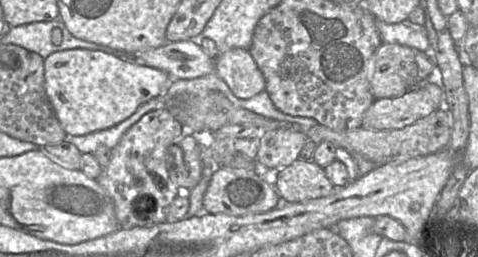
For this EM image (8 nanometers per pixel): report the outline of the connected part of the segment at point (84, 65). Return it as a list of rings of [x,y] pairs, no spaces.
[[[67,49],[62,51],[57,51],[52,54],[50,54],[44,62],[44,75],[45,75],[45,90],[46,94],[50,100],[50,103],[56,113],[56,116],[64,129],[64,131],[69,135],[74,136],[82,136],[86,134],[90,134],[96,131],[104,130],[111,128],[122,121],[129,118],[132,114],[134,114],[137,109],[142,106],[144,103],[148,102],[149,100],[156,98],[160,95],[162,95],[164,92],[167,91],[165,89],[166,82],[170,79],[169,75],[160,69],[156,69],[153,67],[149,67],[147,65],[139,65],[136,63],[130,63],[124,60],[121,60],[120,58],[106,53],[104,51],[100,50],[90,50],[90,49]]]

